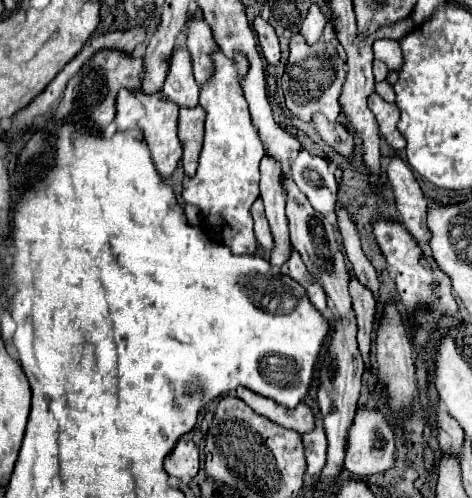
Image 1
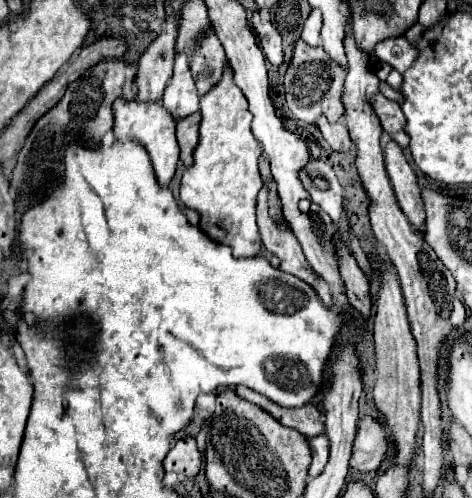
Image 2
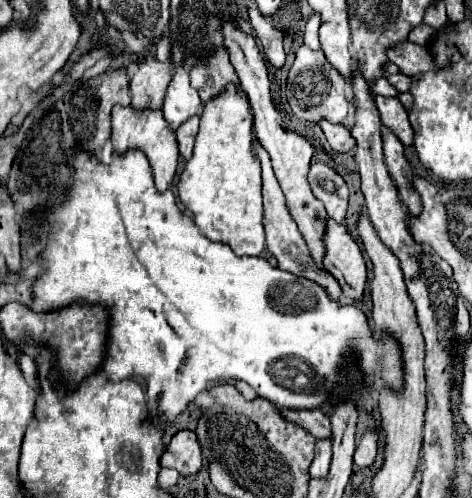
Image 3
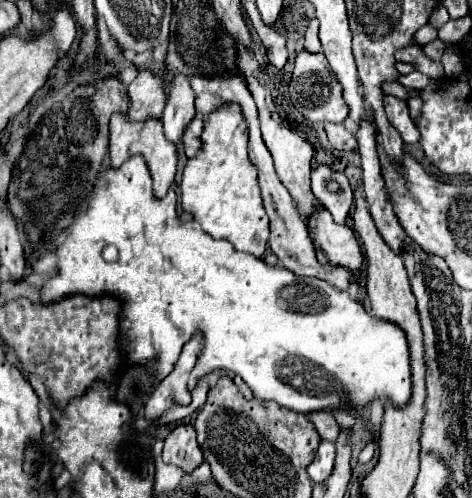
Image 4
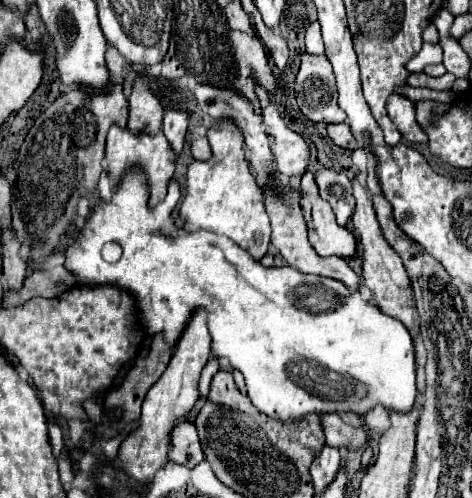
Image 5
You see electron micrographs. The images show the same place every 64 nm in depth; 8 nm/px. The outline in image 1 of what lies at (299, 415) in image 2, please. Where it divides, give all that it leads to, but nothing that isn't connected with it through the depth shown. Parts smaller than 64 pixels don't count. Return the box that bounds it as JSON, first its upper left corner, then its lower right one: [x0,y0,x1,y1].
[236,386,314,434]

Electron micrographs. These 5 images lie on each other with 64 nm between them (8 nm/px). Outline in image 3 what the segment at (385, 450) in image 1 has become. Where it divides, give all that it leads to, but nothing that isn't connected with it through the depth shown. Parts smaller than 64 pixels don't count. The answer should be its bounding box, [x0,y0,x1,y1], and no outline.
[354,430,378,468]

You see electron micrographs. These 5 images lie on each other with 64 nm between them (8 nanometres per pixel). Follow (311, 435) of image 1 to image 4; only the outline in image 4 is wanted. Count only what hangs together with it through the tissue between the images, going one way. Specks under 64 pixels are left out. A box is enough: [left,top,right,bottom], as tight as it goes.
[308,440,336,482]

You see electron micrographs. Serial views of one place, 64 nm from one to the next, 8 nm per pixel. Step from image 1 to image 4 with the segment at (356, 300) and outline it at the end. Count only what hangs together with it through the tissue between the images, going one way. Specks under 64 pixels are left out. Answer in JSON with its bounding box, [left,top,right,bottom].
[308,208,364,284]

